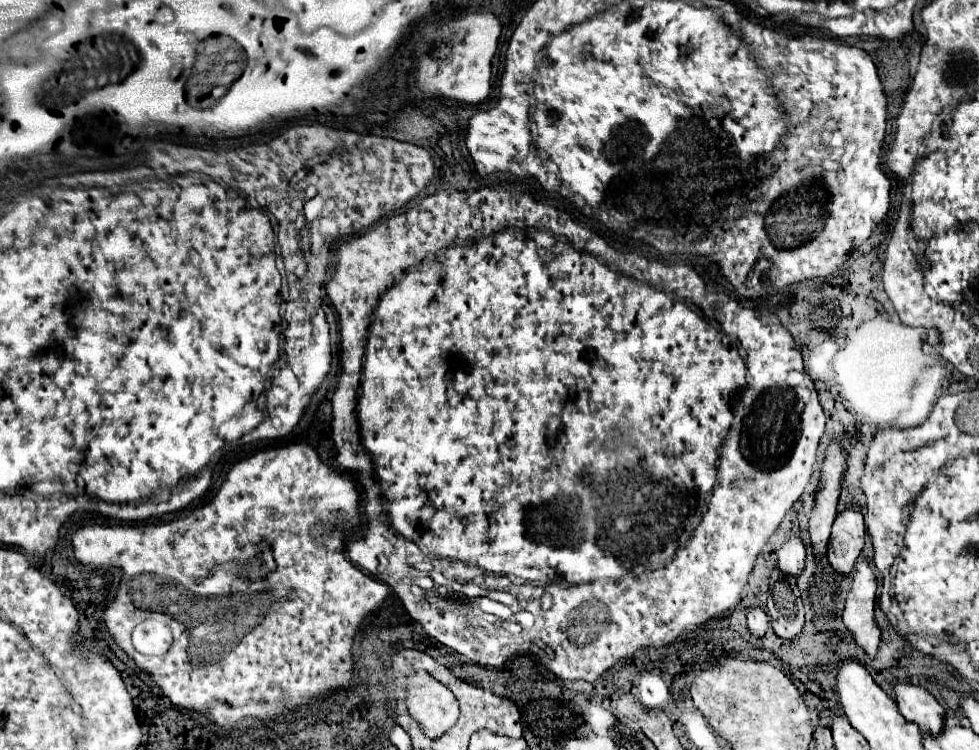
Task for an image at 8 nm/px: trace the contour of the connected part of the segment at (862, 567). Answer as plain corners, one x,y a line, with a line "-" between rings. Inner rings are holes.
859,561
853,571
853,587
847,595
843,623
851,631
853,641
873,659
877,653
881,631
873,619
875,615
875,593
877,581
869,563

